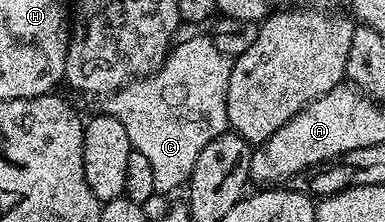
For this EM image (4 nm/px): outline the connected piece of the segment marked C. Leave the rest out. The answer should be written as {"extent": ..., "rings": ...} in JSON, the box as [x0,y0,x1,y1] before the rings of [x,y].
{"extent":[103,36,232,193],"rings":[[[211,36],[188,37],[181,45],[176,43],[171,46],[159,69],[129,81],[115,93],[109,93],[103,98],[103,112],[118,119],[118,123],[126,127],[133,150],[139,156],[141,153],[145,163],[152,168],[152,185],[158,192],[170,193],[178,185],[187,186],[194,165],[198,163],[198,155],[202,155],[202,147],[223,136],[229,128],[228,88],[231,70],[232,61],[222,51],[218,51]]]}

